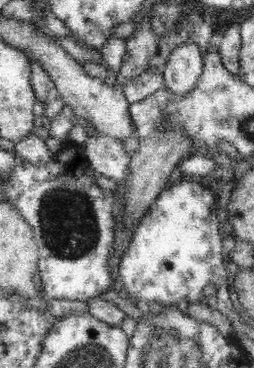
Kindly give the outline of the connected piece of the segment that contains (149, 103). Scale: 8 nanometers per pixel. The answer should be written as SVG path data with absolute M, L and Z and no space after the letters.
M164 85L162 89L149 95L146 99L130 104L130 109L128 110L130 110L130 116L134 120L134 128L139 133L140 139L146 138L152 133L168 103L181 97L180 94L170 92L168 86Z

